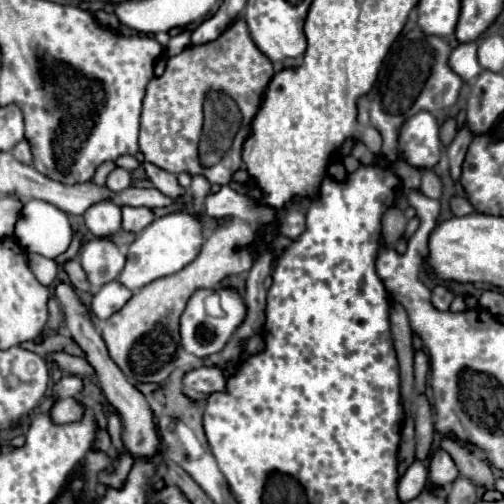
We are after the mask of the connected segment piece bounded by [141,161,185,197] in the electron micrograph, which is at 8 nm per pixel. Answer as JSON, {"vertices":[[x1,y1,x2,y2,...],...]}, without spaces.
{"vertices":[[143,161,141,167,145,169,145,175,147,179,161,191,161,193,167,193,169,197,179,197,179,193,185,193,179,183,177,183,177,177,173,173,167,173,163,169,159,169,157,165,149,163,149,161]]}

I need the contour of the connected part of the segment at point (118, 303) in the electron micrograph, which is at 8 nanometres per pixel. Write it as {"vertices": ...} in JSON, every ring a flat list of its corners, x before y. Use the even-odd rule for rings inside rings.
{"vertices":[[111,281,107,285,103,285,91,301,91,309,97,315,97,319,107,319,111,317,115,311,119,311,127,299,131,297,129,289,123,289,123,285,119,285,117,281]]}

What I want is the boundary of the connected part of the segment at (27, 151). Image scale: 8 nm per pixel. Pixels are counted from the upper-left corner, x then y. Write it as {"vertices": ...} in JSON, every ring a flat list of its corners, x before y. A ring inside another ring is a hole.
{"vertices":[[27,139,19,141,19,143,13,147,11,155,13,155,17,161,23,161,25,165,31,165,31,163,33,163,33,155,31,155,31,147,29,147,29,141,27,141]]}

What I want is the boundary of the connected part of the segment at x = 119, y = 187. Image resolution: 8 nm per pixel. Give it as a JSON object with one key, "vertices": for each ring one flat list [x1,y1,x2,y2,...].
{"vertices":[[115,167,109,177,107,177,107,183,105,187,111,189,111,191,123,191,131,185,131,173,127,169,121,169,121,167]]}

